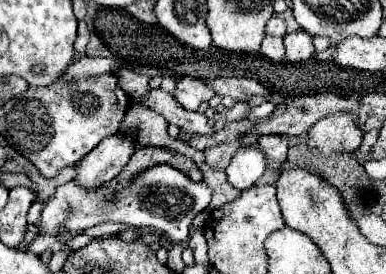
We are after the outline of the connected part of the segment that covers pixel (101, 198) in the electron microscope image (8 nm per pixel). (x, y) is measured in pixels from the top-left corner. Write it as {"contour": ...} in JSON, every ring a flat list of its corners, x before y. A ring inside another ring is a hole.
{"contour":[[153,166,151,170,145,170,145,174,139,174,139,180,117,190,105,186,97,190,83,190,75,182,67,182,45,202,39,230,41,234,55,234,57,228,65,228,81,234,101,222,119,222,135,228,151,226,177,244,189,238,193,218,209,206,211,196,213,192,203,180,193,182,171,166]]}

